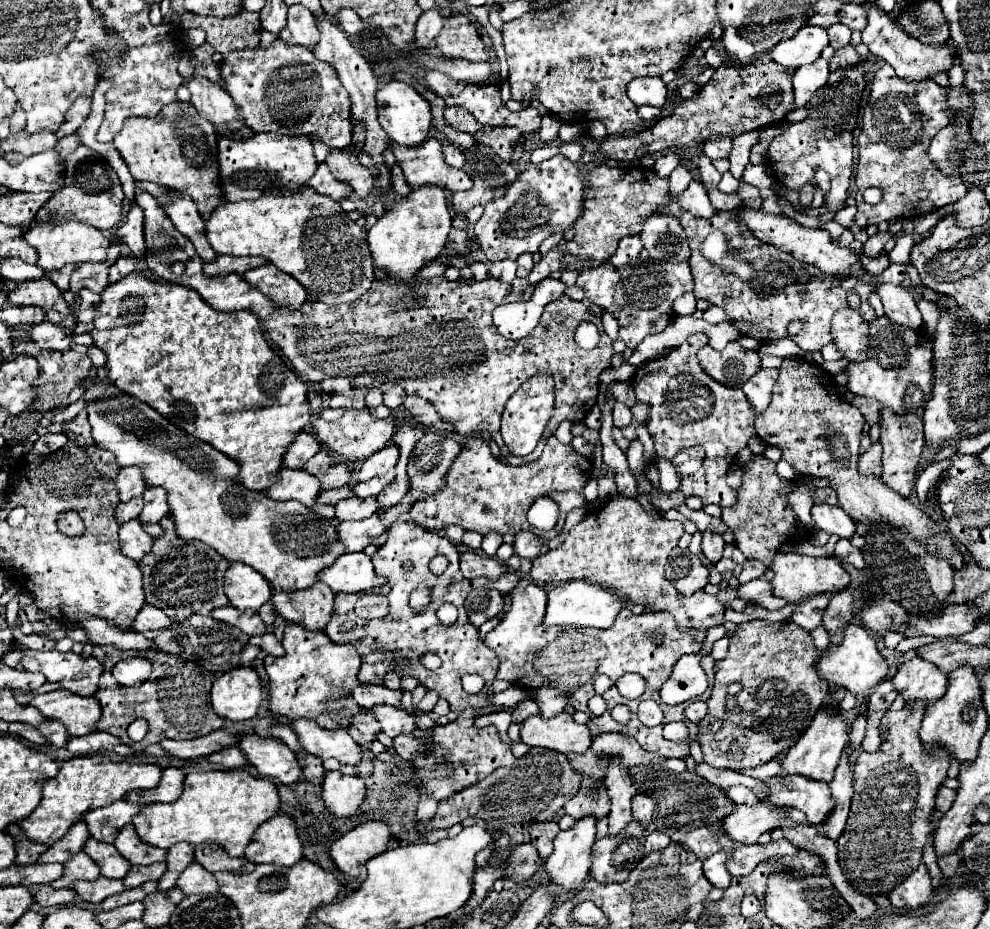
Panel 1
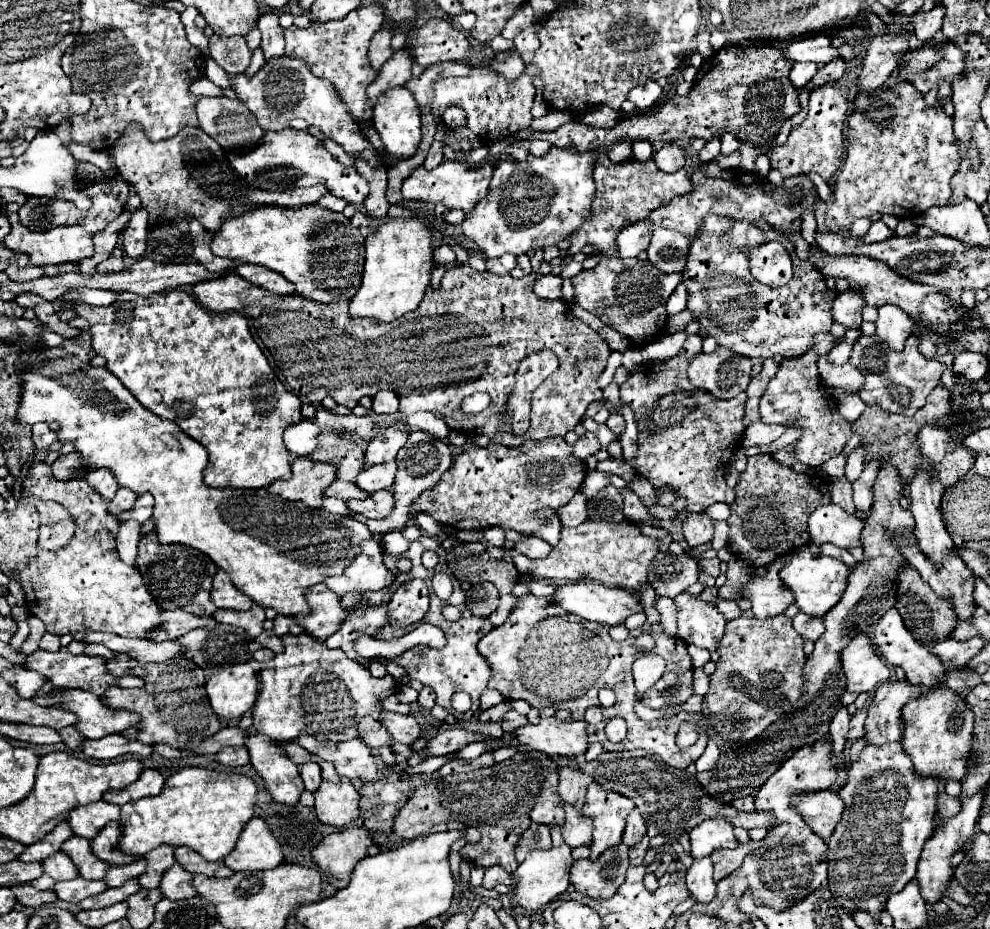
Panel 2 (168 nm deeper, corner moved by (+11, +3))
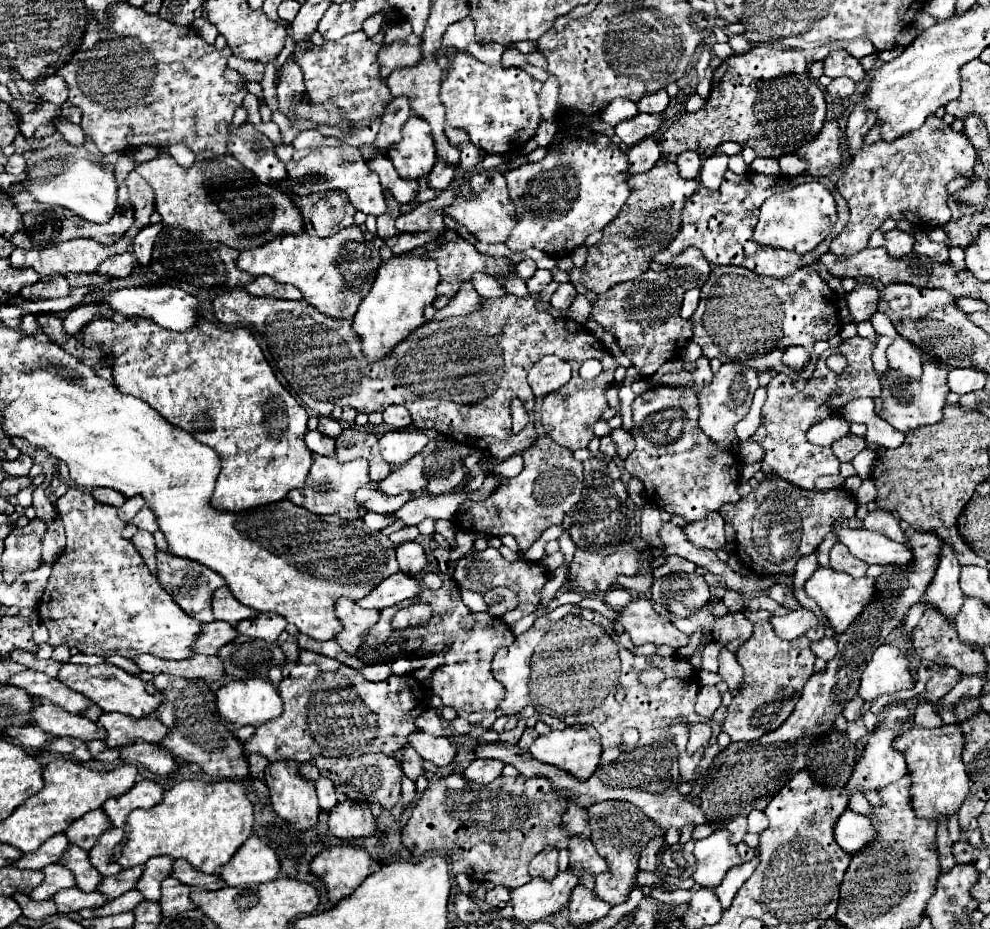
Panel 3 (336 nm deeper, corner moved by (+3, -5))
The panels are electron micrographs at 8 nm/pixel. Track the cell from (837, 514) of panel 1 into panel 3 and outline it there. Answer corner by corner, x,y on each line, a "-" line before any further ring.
835,527
835,535
839,539
839,543
843,543
845,547
849,547
849,551
865,561
867,565
877,563
877,565
909,565
913,555
907,549
907,545
895,543
889,537
877,533
877,531
869,531
865,527
859,529
851,529
851,527

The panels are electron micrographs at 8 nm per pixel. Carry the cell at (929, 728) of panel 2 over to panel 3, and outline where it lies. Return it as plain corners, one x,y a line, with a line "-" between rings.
917,723
909,731
901,733
893,747
903,753
907,769
911,773
911,795
917,815
923,819
937,819
939,815
953,815
959,811
961,803
969,795
969,775
961,761
963,751
963,731
959,723
941,725
937,729
925,729

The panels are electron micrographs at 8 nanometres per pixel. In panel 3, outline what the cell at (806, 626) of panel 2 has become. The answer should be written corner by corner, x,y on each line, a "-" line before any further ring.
823,637
819,641
811,641
811,651
821,657
821,659
831,659
835,653
837,653
837,643
835,643
835,637

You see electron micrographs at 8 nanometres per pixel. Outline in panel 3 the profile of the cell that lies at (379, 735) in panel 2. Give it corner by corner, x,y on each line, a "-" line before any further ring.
405,747
405,751
401,751
401,765
403,765
405,775
411,781
417,781
417,777
423,773
423,765
421,763
423,763
423,759
411,747

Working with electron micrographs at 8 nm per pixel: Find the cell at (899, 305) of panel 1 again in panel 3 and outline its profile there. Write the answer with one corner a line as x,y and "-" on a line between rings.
897,335
893,339
893,343
887,349
887,359
889,359
889,367
897,369
901,375
913,379
921,377
921,355
917,347
913,347
913,343
909,343
905,337

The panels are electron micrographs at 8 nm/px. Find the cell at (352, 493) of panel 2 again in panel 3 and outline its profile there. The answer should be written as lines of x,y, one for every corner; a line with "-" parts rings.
361,487
357,491
355,499
367,511
373,511
373,513
391,513
391,511
397,511
403,503
407,503
411,499
411,493
401,493
397,497
389,497
389,495
381,493
381,491
377,491
377,489

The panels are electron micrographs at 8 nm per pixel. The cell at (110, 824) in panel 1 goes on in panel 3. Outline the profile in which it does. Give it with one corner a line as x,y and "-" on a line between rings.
95,809
95,811
85,813
77,821
73,821
67,827
65,835
69,837
69,843
73,843
73,845
77,845
77,847
81,847
85,851
89,851
97,843
97,839
101,837
101,833
105,833
111,827
113,825
109,823
109,819
103,813
103,809

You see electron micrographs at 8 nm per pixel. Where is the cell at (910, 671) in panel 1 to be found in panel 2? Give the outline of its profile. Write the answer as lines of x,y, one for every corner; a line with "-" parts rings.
885,681
877,687
865,721
863,739
869,745
895,743
901,739
901,707
921,695
921,687
901,681

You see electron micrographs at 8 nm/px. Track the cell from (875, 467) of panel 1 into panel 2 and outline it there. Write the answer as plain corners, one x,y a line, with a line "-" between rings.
867,463
865,471
861,473
861,477
853,483
853,499
855,499
857,511
863,511
863,513
871,511
873,483
877,479
877,473
879,473
879,463

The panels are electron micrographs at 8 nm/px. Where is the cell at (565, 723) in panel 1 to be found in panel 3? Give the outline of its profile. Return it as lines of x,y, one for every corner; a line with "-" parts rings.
573,725
573,727
567,727
563,731
551,731
549,735
539,737
537,741
533,741
529,751
537,761
555,765
555,767
575,775
577,779
589,779
593,775
593,771
597,769
597,765
599,765
601,743
599,743
599,733
593,727

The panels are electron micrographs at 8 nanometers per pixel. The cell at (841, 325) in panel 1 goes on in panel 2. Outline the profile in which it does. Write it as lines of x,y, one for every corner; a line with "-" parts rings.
847,289
839,293
833,301
833,319
839,321
841,325
849,327
861,327
861,311
865,307
865,301
857,289

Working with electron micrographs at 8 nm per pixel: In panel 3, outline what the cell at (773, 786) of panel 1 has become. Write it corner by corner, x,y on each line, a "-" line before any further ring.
845,809
835,823
835,841
847,853
857,853
861,847
869,845
875,839
875,831
869,819
861,813

